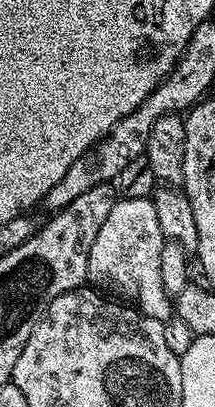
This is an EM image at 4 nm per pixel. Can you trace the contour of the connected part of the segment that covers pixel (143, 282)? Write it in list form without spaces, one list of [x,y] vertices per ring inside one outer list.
[[[150,197],[115,200],[108,219],[104,219],[100,231],[96,231],[96,243],[92,243],[89,280],[99,281],[94,283],[103,290],[114,288],[123,293],[127,297],[123,298],[138,312],[165,323],[172,316],[172,301],[164,287],[164,279],[160,279],[163,244],[160,223],[156,223],[156,207]]]

